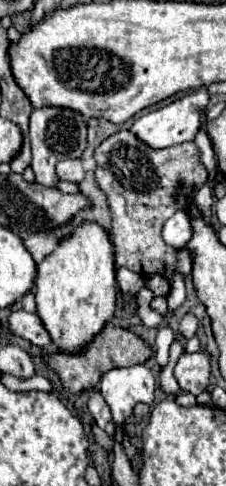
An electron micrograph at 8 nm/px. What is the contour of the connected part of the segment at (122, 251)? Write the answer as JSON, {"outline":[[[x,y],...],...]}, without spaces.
{"outline":[[[122,129],[96,147],[94,159],[98,163],[96,183],[110,207],[110,235],[116,247],[116,265],[128,267],[142,277],[158,273],[168,279],[176,271],[178,259],[176,249],[162,239],[162,225],[170,215],[186,207],[188,199],[208,181],[198,147],[190,141],[166,149],[152,149],[132,131]]]}

